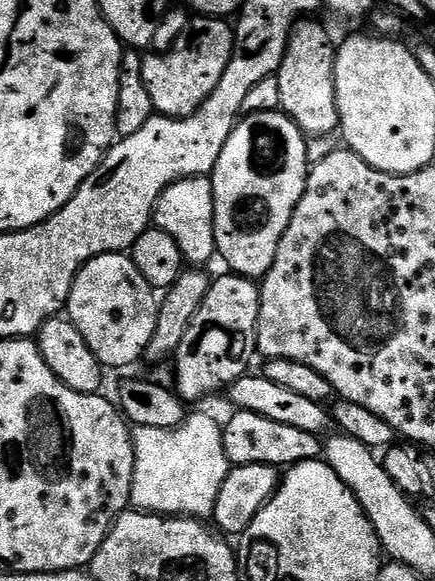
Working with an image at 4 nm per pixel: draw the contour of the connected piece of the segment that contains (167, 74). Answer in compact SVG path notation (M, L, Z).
M200 16L179 38L168 53L144 56L143 78L153 99L156 114L180 119L193 115L203 106L205 99L217 91L221 75L229 67L229 59L235 50L235 30L226 20Z

